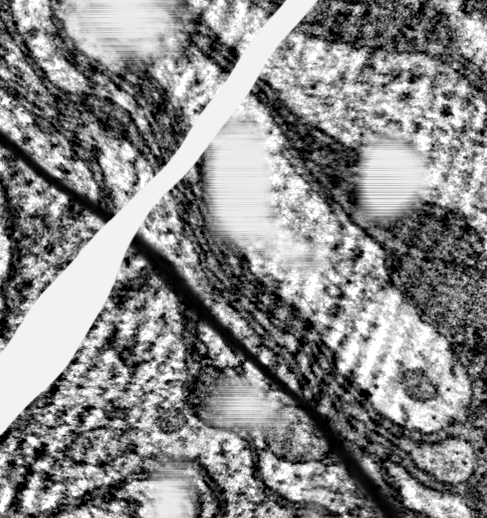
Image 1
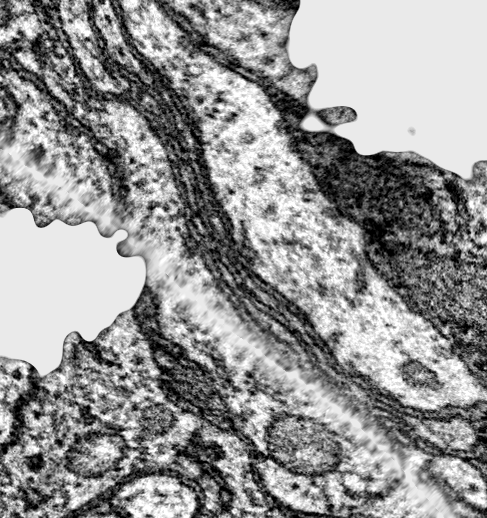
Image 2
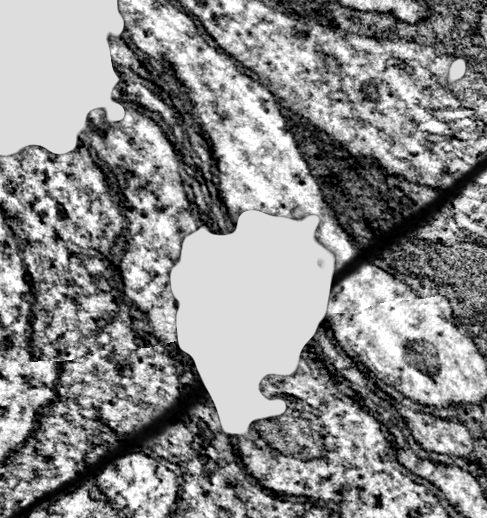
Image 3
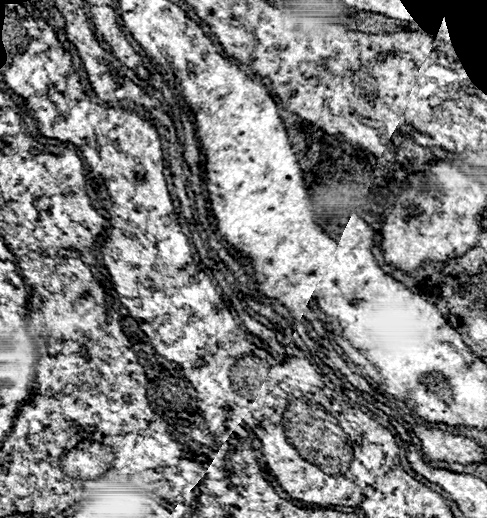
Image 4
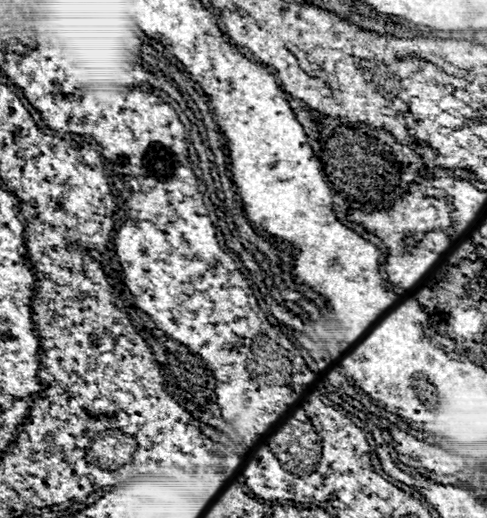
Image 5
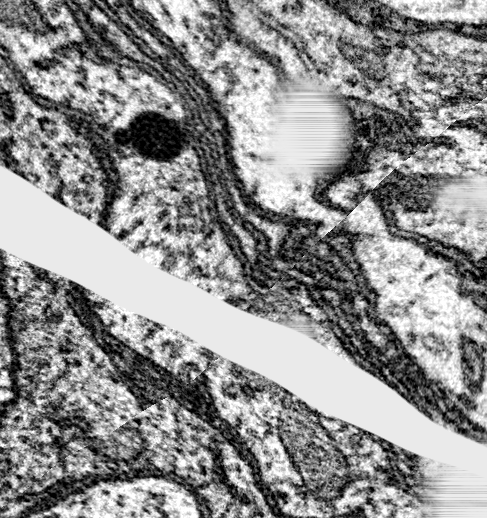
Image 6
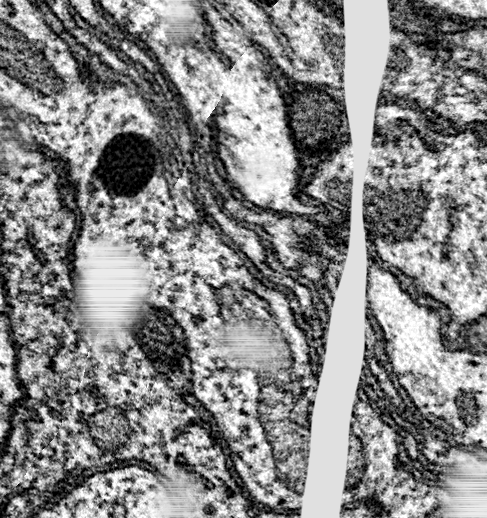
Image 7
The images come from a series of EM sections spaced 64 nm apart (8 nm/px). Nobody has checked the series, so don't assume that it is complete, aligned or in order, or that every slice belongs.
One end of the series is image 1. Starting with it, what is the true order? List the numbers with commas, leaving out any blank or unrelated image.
1, 2, 3, 4, 5, 6, 7

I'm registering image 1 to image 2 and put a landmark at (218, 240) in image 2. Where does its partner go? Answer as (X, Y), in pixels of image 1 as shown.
(239, 277)

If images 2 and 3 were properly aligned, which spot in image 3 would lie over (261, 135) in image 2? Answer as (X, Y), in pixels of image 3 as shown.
(273, 149)

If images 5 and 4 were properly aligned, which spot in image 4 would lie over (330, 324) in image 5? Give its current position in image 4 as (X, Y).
(317, 302)

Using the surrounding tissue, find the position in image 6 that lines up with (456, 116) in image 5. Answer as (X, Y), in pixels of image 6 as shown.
(437, 98)

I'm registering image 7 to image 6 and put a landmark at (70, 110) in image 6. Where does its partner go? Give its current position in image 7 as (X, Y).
(55, 152)

